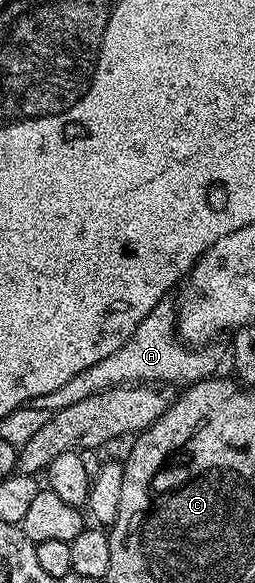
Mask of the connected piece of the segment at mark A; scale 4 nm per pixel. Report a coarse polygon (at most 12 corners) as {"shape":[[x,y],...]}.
{"shape":[[163,300],[112,356],[33,399],[57,412],[115,384],[193,384],[217,352],[176,337]]}

